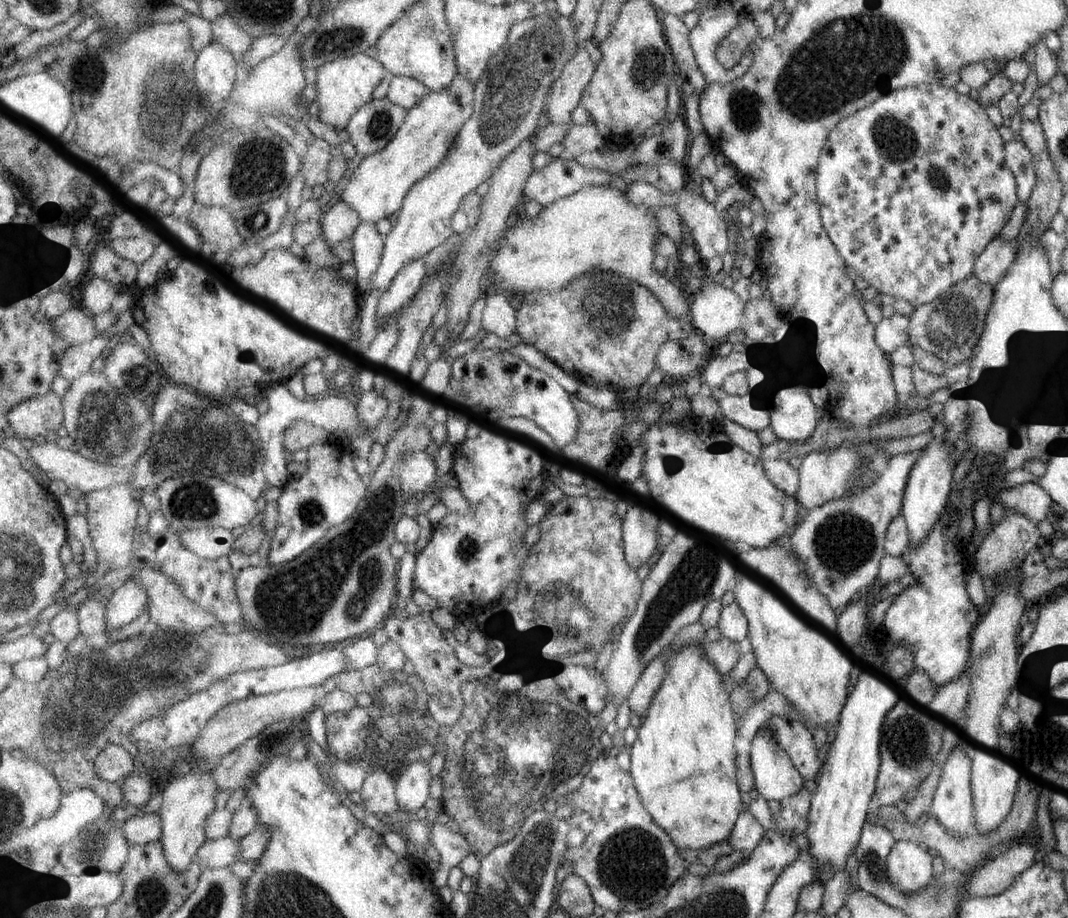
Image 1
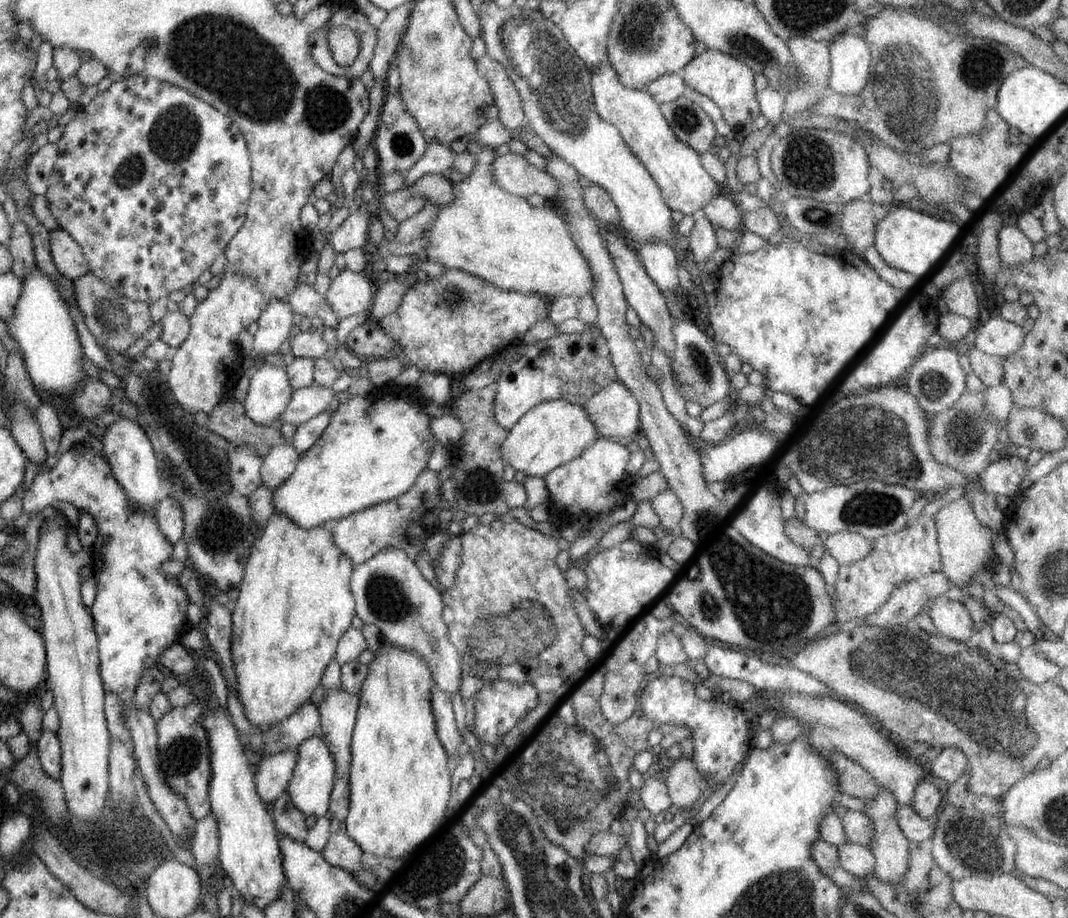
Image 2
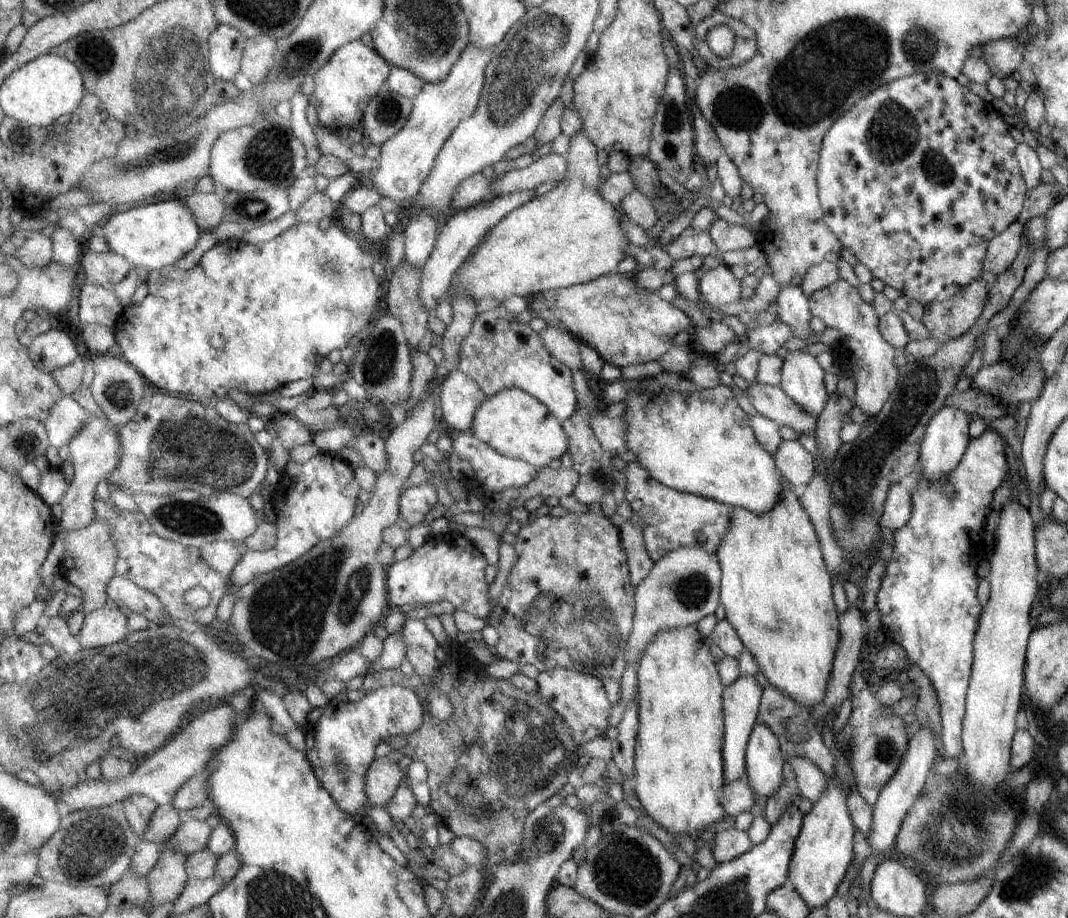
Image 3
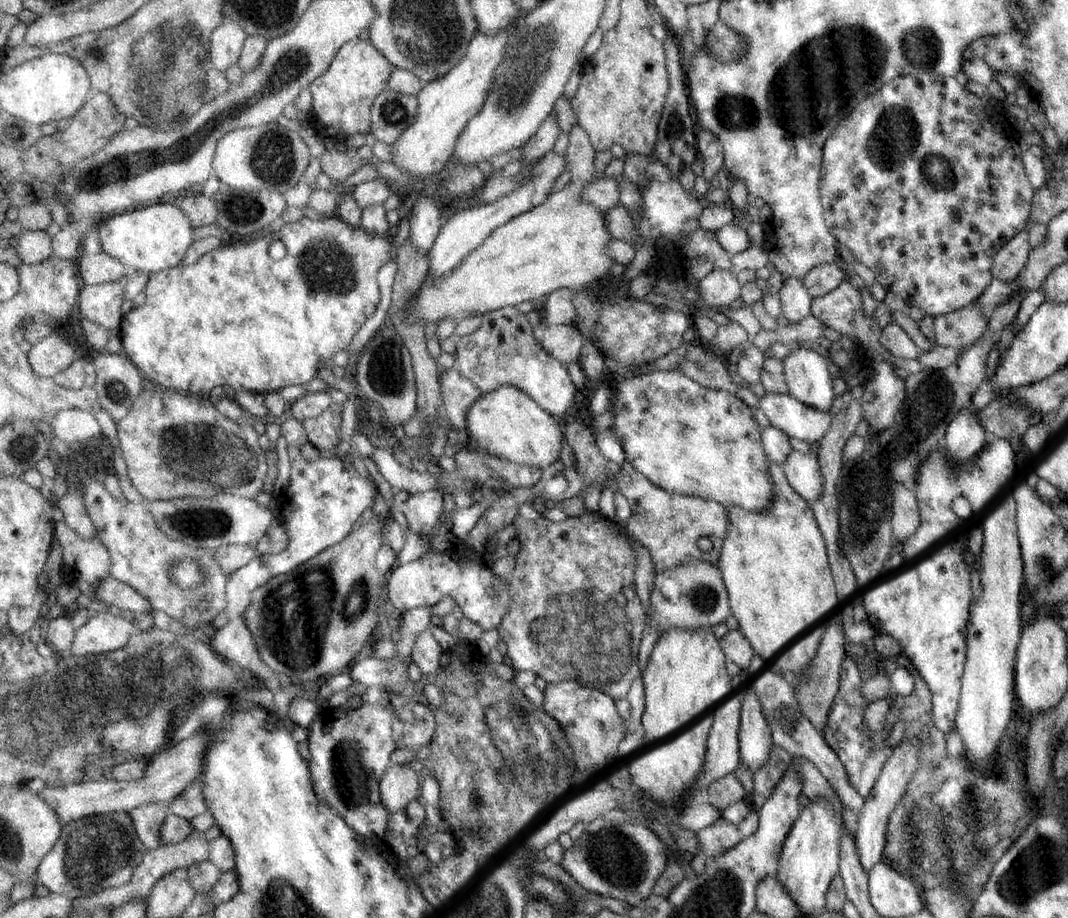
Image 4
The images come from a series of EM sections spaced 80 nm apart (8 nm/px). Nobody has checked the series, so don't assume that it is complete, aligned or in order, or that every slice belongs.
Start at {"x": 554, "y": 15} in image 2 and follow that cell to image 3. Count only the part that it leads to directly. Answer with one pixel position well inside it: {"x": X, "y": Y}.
{"x": 491, "y": 17}

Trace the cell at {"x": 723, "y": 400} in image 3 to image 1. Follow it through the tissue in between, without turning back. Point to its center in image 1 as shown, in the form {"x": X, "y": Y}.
{"x": 695, "y": 475}

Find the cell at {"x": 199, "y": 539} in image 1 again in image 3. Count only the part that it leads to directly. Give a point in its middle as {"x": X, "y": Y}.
{"x": 224, "y": 556}

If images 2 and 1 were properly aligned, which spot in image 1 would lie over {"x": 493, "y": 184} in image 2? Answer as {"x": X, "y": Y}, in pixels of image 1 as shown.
{"x": 574, "y": 188}

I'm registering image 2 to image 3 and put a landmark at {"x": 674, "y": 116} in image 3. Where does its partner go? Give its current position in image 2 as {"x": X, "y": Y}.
{"x": 395, "y": 118}

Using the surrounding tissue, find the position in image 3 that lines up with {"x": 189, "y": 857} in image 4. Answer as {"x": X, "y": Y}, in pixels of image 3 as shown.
{"x": 182, "y": 848}

